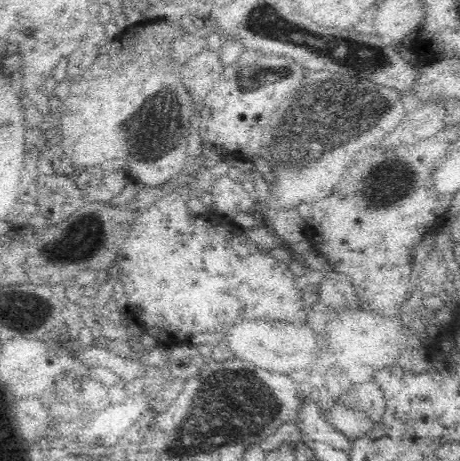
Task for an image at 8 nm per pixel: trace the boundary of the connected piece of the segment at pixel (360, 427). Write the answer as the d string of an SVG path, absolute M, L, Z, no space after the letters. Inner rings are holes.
M343 404L326 406L325 412L328 422L347 436L351 443L369 434L375 426L369 416L359 412L356 408L346 407Z

